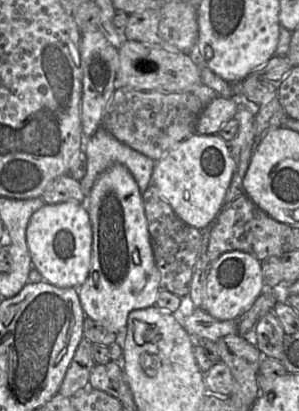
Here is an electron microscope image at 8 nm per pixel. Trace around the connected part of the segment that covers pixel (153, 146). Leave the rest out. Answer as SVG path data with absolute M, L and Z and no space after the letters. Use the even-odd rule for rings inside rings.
M204 84L180 93L146 92L130 87L117 87L102 118L101 128L121 143L158 161L195 133L200 113L217 96L212 88Z

